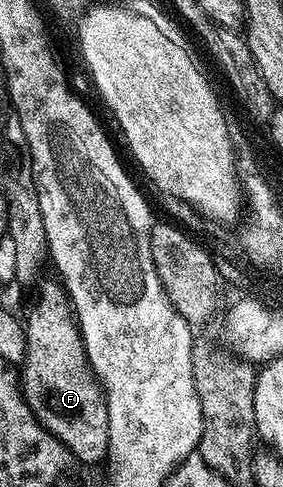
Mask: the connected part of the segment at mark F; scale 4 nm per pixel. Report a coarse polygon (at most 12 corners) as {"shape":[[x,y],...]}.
{"shape":[[58,281],[24,327],[21,395],[72,457],[109,451],[104,395]]}

